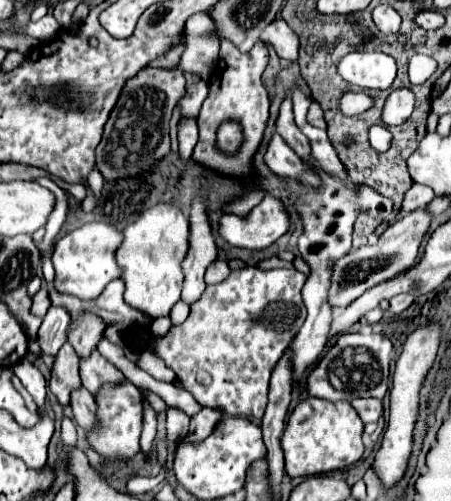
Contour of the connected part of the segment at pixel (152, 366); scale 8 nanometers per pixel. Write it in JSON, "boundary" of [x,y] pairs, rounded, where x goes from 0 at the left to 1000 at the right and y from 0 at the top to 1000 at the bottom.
{"boundary":[[[319,699],[313,705],[304,729],[330,745],[335,752],[353,756],[353,760],[375,760],[375,764],[388,760],[388,745],[366,733],[366,723],[357,715],[344,711],[328,699]]]}

